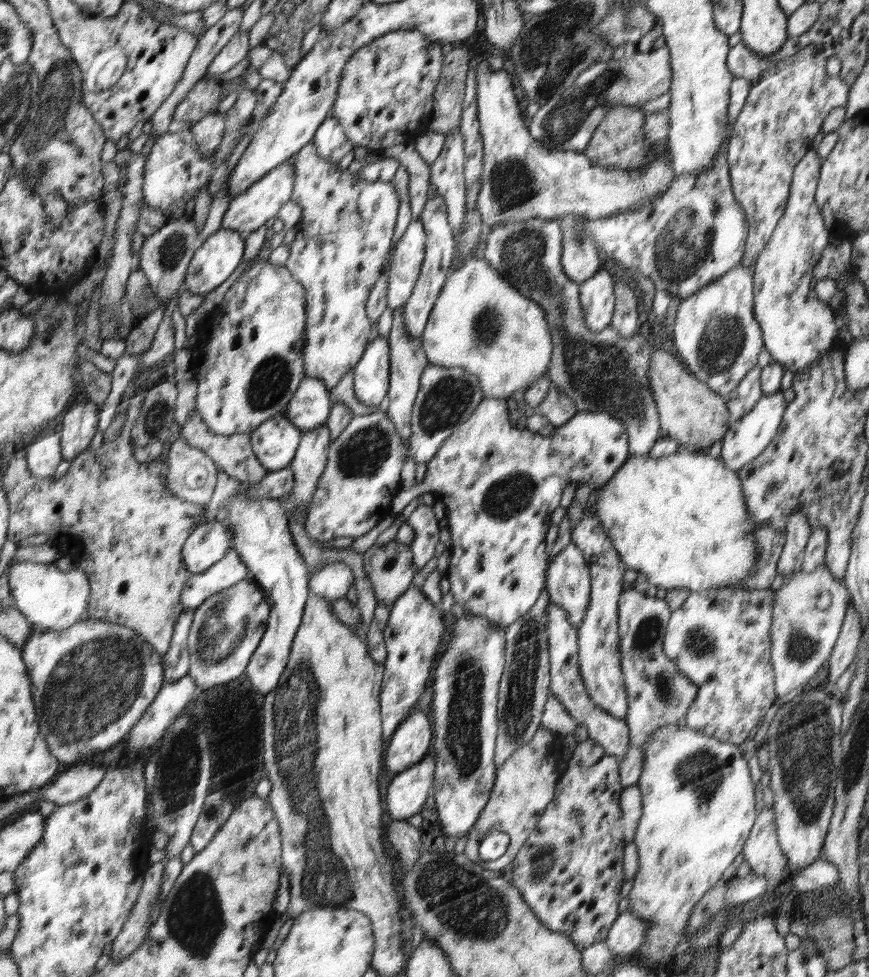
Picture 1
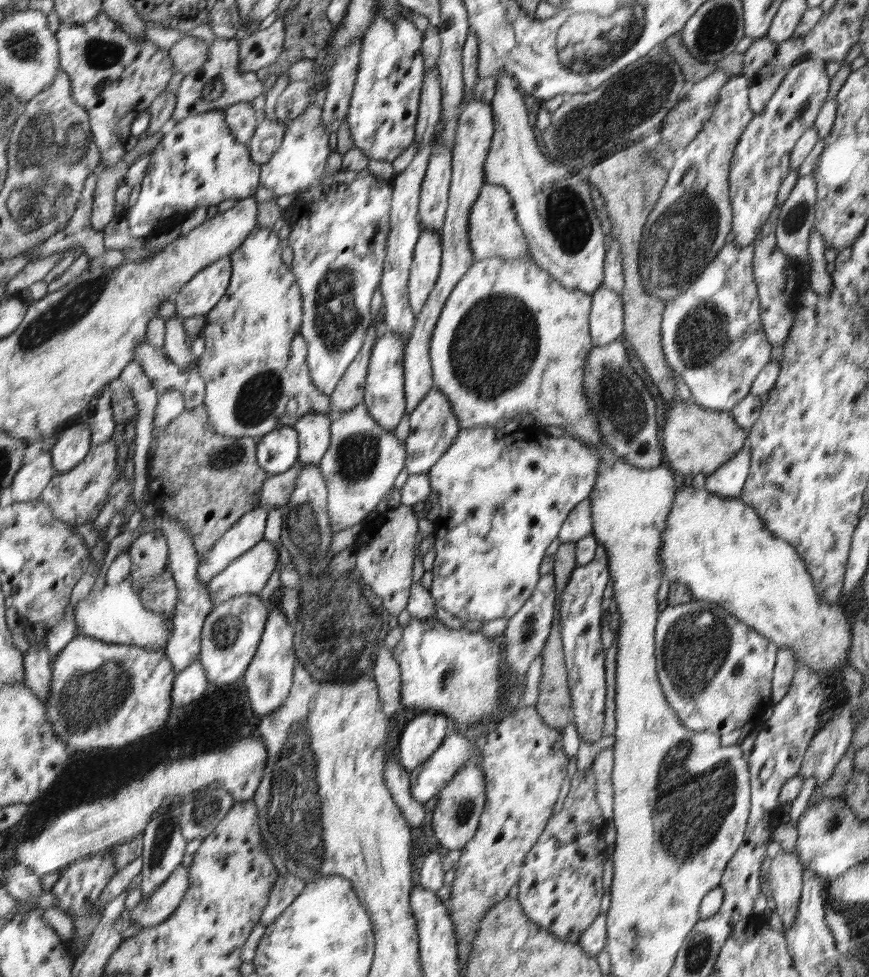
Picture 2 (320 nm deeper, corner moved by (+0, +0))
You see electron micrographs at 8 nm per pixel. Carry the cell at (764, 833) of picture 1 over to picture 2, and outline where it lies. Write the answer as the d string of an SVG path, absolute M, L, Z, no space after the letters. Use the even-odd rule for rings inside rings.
M780 850L772 859L766 875L766 886L772 890L775 912L781 918L783 932L796 920L803 885L803 867L796 852Z

